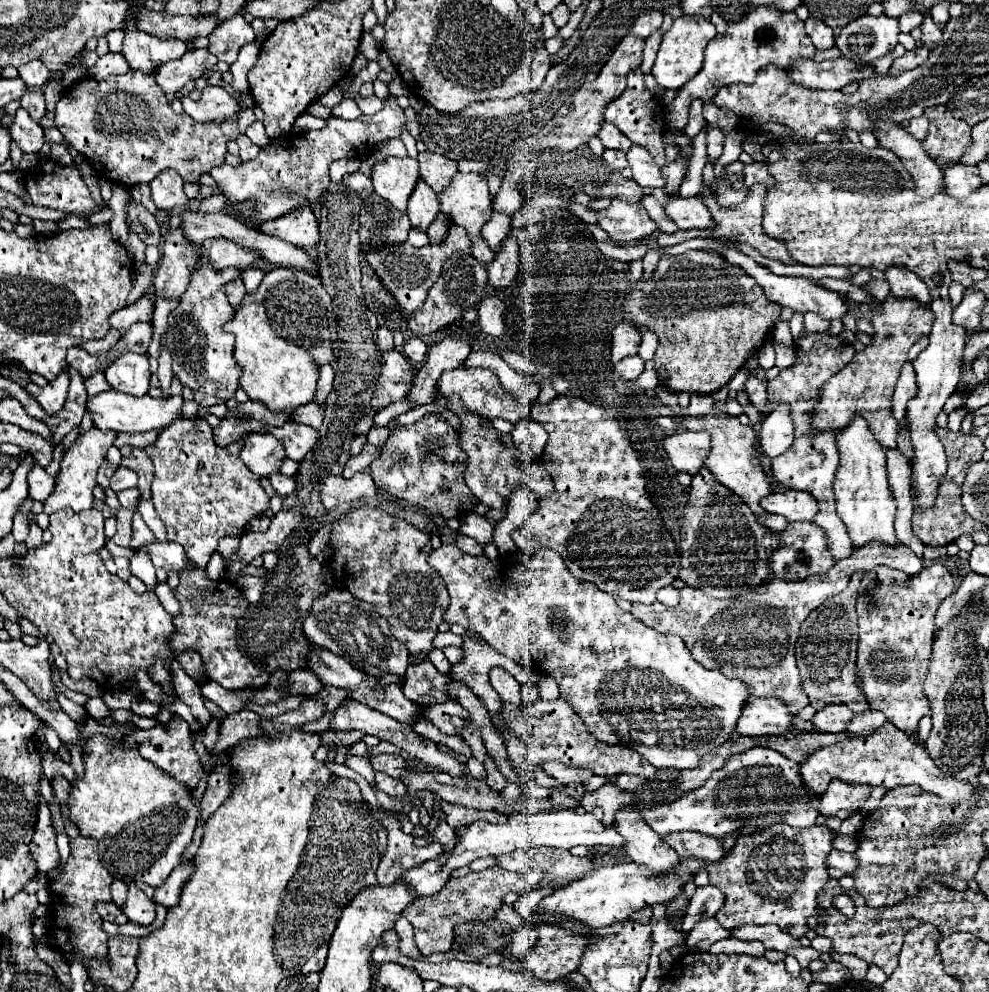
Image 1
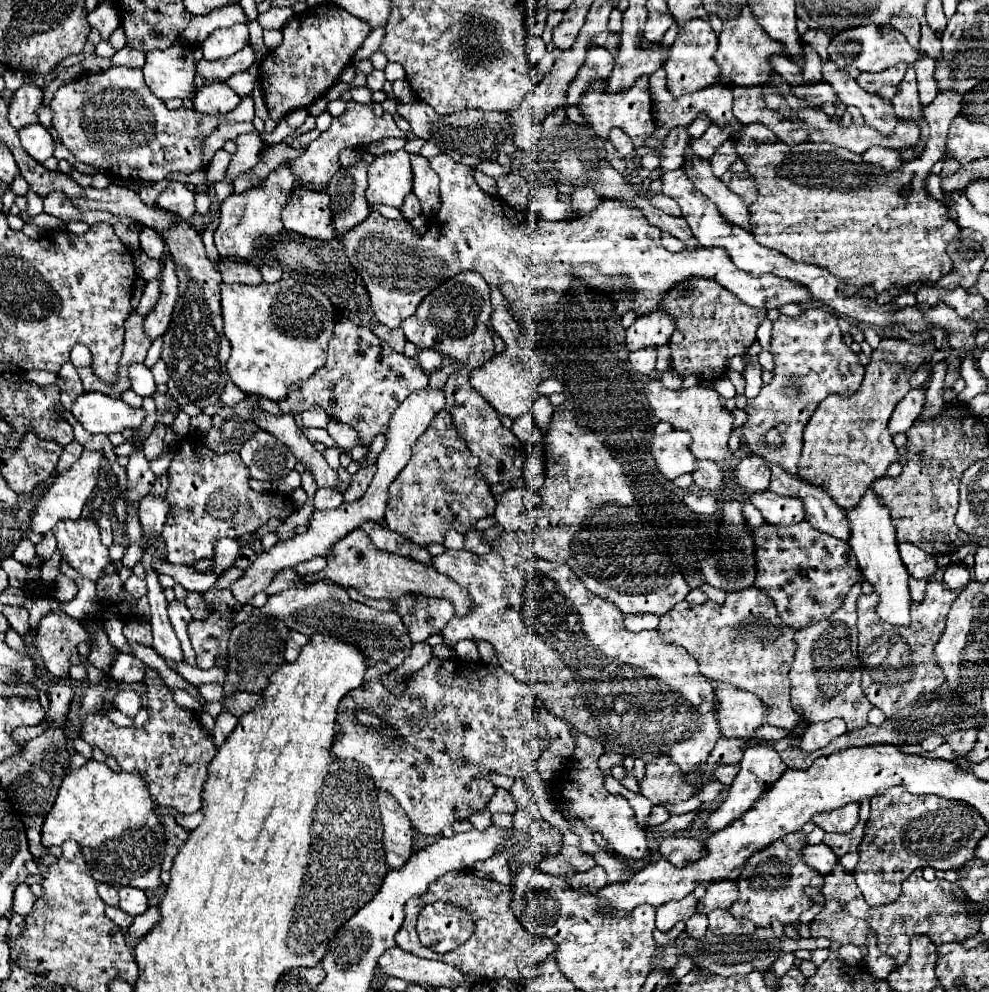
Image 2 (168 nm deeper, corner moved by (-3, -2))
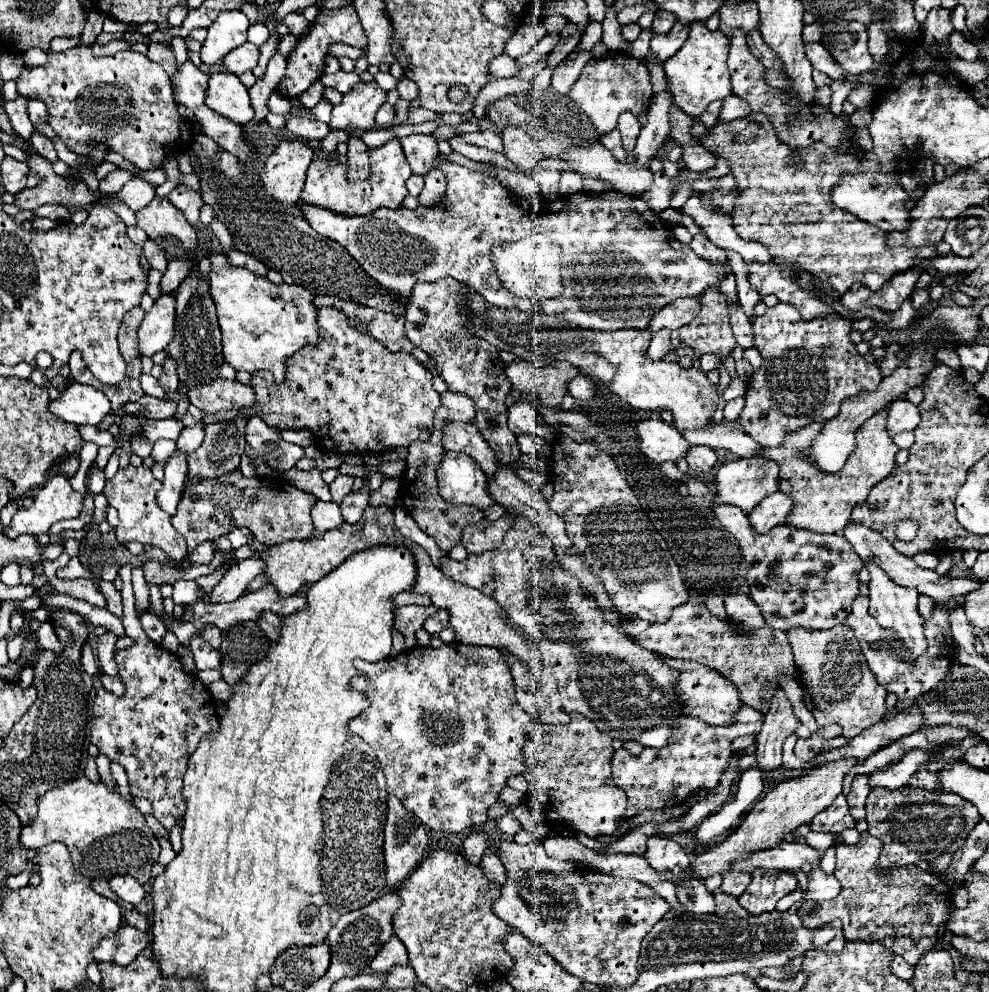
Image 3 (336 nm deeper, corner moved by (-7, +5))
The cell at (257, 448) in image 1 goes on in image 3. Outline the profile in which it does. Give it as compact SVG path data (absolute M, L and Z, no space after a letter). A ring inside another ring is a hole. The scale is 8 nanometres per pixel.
M258 416L250 418L246 424L246 442L262 456L262 460L278 470L280 474L294 468L296 460L304 456L304 450L296 444L288 444L278 436L278 430L272 430L264 420Z

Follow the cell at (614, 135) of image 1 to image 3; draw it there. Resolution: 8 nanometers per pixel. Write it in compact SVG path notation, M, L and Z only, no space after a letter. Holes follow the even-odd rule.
M622 112L620 116L618 116L618 130L620 130L620 134L622 134L622 144L624 144L624 148L630 152L630 150L634 150L634 144L636 144L636 138L638 138L638 134L640 134L640 122L638 122L638 118L632 114L632 112Z

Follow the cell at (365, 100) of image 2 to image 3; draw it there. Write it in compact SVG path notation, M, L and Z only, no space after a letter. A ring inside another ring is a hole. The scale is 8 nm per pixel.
M336 72L336 74L324 74L322 76L322 84L326 84L326 86L332 86L332 88L336 88L338 92L342 92L342 94L346 94L346 92L350 92L350 88L356 84L356 82L360 82L360 76L356 74L356 72Z

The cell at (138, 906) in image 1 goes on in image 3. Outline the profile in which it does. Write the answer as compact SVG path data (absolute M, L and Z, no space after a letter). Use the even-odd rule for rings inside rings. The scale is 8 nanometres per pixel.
M114 876L108 880L108 884L114 890L114 894L128 904L138 904L146 894L144 886L140 886L138 880L134 880L132 876Z

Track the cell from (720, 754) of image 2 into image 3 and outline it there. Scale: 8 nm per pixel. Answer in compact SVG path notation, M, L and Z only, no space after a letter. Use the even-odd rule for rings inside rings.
M742 708L736 712L734 720L728 726L710 726L702 720L678 718L676 730L668 738L668 744L662 748L644 748L638 756L632 756L628 750L620 748L612 758L612 776L614 782L624 788L628 796L628 808L622 814L622 822L640 814L642 810L662 810L670 806L684 804L692 794L700 790L712 790L718 786L722 770L726 768L732 750L730 744L738 736L758 734L764 714Z

